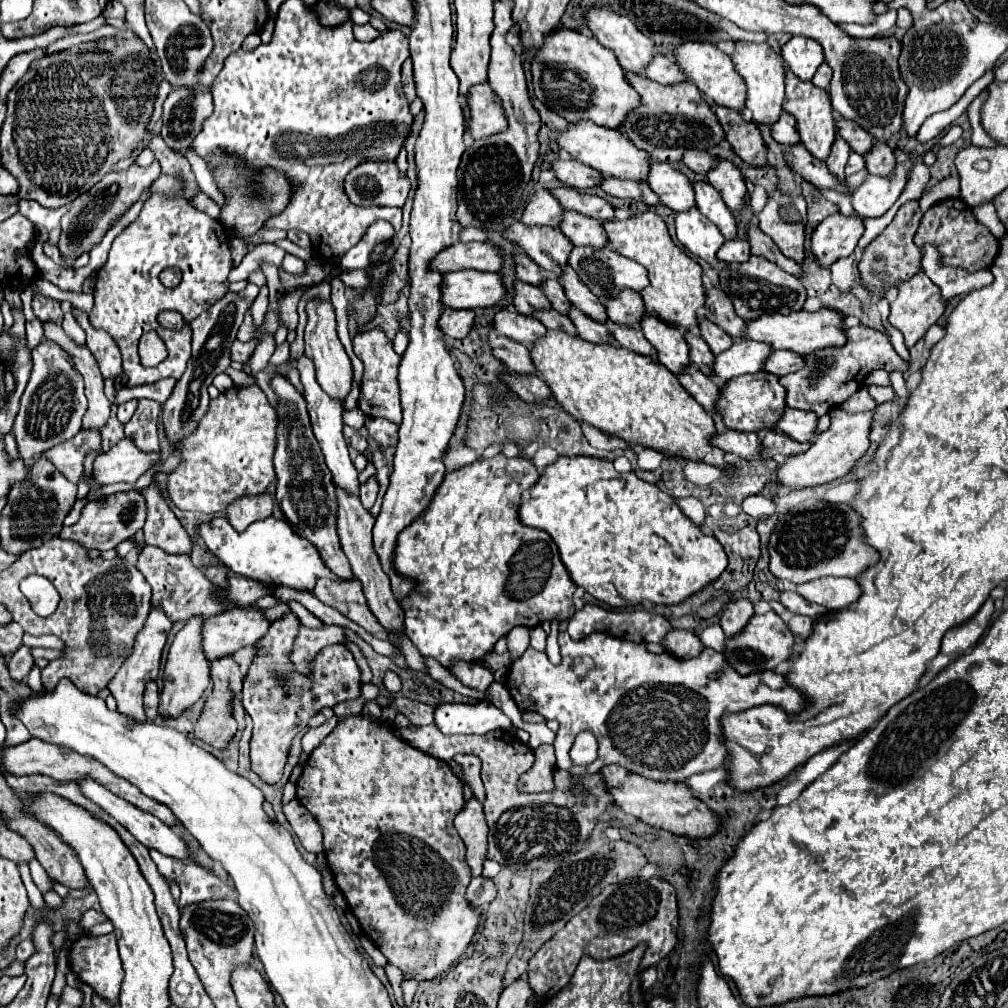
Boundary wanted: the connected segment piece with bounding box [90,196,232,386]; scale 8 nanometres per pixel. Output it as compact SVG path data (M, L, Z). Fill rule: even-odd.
M150 196L144 202L144 208L140 212L140 216L136 218L136 222L132 222L112 244L110 248L110 256L106 260L106 264L96 272L96 286L94 286L94 310L90 314L90 324L94 328L102 328L106 330L120 346L122 352L122 370L128 376L128 386L142 386L142 384L152 384L160 378L180 378L182 372L186 370L186 364L190 360L190 340L192 340L192 330L190 330L190 322L200 316L200 312L208 310L216 300L220 300L226 292L228 292L228 284L226 278L232 270L232 258L230 258L230 236L228 232L224 232L224 224L222 224L222 232L220 232L220 222L206 216L204 212L198 212L196 208L192 208L182 196ZM164 268L180 268L182 270L182 282L176 288L166 288L160 284L158 274ZM164 310L174 310L178 314L182 314L184 318L184 326L178 330L168 330L162 328L158 324L158 314ZM144 332L158 332L158 336L166 342L168 346L168 358L158 364L156 368L144 368L140 364L140 356L138 356L138 340Z

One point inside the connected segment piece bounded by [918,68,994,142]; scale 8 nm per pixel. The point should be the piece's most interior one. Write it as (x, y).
(935, 124)

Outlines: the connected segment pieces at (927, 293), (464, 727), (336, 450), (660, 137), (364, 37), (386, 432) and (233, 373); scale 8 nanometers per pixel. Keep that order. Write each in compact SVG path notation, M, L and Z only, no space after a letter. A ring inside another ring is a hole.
M920 272L900 284L898 298L892 302L890 324L904 334L906 348L912 348L926 330L944 314L944 300L932 280Z
M478 702L478 704L442 704L434 712L434 724L444 734L488 734L492 730L510 730L512 722L510 718L496 708L490 702Z
M298 356L296 358L296 368L300 372L300 382L304 386L304 398L306 398L306 404L308 404L308 414L310 414L310 422L312 422L312 428L314 428L314 436L316 440L320 442L320 448L322 448L322 454L324 454L324 460L326 460L326 466L330 468L336 484L344 490L348 490L350 494L358 494L358 488L360 488L360 482L358 482L358 470L354 468L350 456L348 456L348 446L346 446L346 440L342 436L342 404L340 400L332 400L332 396L328 396L320 384L316 382L316 370L314 370L314 364L308 356Z
M624 72L624 78L640 94L640 106L628 112L620 132L636 148L648 152L654 160L678 162L686 150L710 152L720 140L724 140L724 132L716 120L716 114L710 110L710 104L702 100L700 90L692 82L664 86L634 72Z
M364 24L364 26L354 26L354 34L356 34L356 40L362 40L362 42L370 42L374 38L378 38L378 30L374 30L370 24Z
M368 418L366 420L366 428L368 428L368 434L382 446L382 448L388 448L388 446L396 446L398 442L398 424L394 424L392 420L384 420L384 418Z
M228 367L225 373L233 380L235 386L250 386L256 385L256 381L250 375L247 375L243 371L235 370L232 367Z

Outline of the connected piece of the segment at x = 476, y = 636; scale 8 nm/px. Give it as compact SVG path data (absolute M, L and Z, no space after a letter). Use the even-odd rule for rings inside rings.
M498 454L494 458L480 458L446 474L424 514L398 534L392 566L396 574L412 578L416 584L412 594L400 600L400 606L406 616L406 636L422 656L434 658L444 668L452 668L458 660L478 662L514 626L534 628L544 620L568 620L576 612L572 602L576 584L570 580L556 544L544 530L528 528L518 520L520 496L538 478L534 464L520 456L506 458Z

